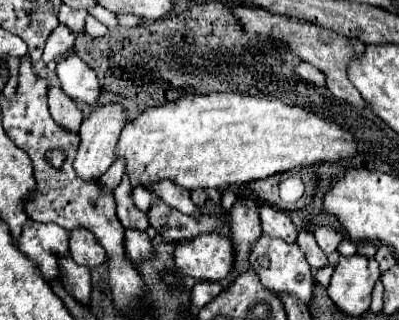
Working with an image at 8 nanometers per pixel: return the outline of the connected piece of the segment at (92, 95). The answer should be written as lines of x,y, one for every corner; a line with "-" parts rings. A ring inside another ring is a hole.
67,57
57,63
57,77
61,81
61,89
65,95
77,103
87,103
91,107
99,105
101,85
87,67
87,63
79,57

